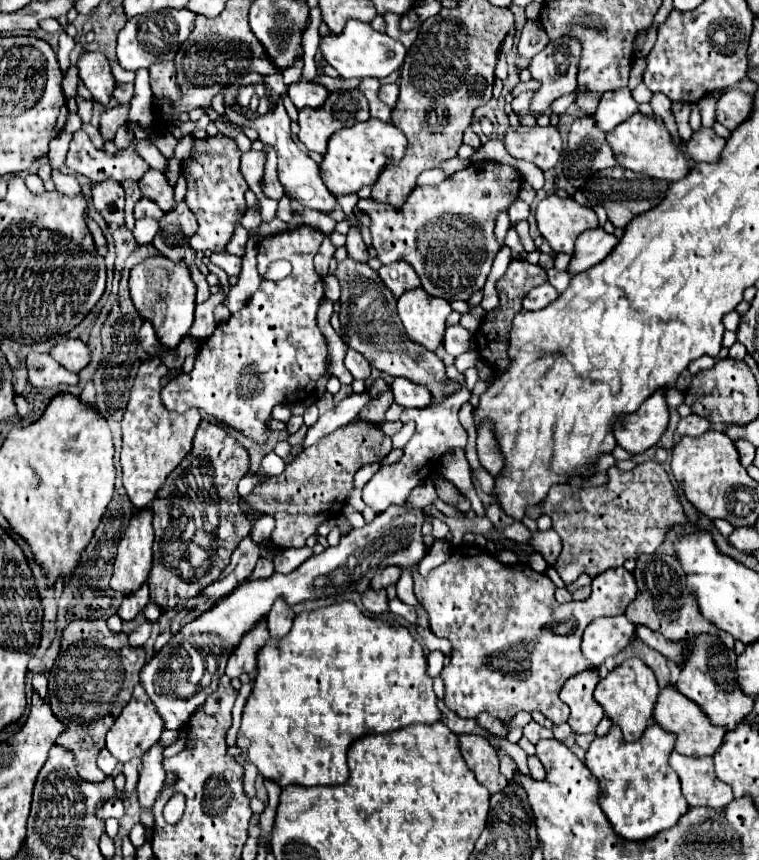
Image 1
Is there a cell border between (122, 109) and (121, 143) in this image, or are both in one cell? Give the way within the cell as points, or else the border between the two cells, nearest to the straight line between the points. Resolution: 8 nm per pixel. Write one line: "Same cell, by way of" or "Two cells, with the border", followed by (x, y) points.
Two cells, with the border (113, 141), (118, 129), (121, 126), (130, 125)

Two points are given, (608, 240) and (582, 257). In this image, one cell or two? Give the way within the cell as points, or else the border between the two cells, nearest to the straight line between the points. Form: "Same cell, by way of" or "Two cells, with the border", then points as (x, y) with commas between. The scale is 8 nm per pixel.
Same cell, by way of (590, 258)

